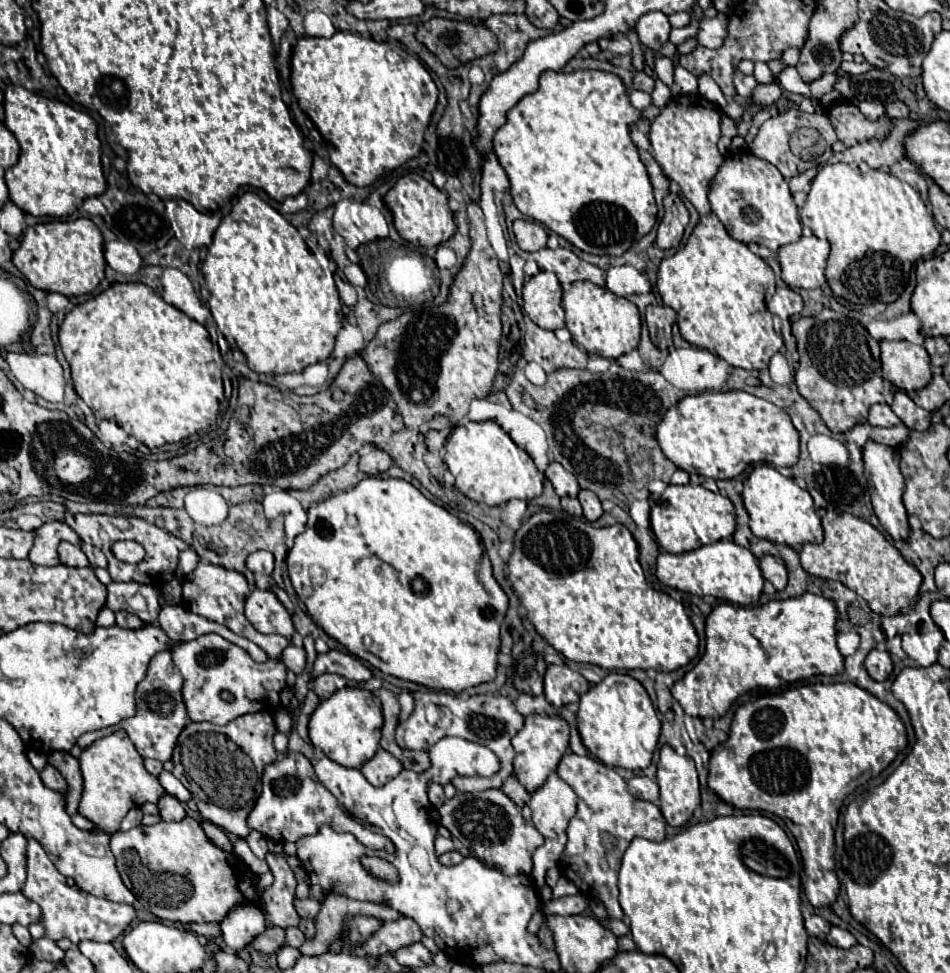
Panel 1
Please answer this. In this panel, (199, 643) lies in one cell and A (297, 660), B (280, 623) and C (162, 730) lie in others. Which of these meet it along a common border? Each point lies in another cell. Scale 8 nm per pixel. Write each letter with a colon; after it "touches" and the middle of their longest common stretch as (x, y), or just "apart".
A: touches (285, 665)
B: apart
C: touches (182, 684)

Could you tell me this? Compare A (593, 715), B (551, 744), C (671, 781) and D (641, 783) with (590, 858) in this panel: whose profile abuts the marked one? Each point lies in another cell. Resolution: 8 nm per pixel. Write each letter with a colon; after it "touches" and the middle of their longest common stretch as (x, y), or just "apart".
A: touches (601, 761)
B: touches (560, 759)
C: touches (662, 814)
D: touches (638, 797)

